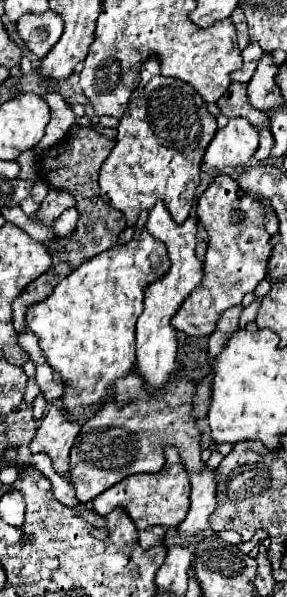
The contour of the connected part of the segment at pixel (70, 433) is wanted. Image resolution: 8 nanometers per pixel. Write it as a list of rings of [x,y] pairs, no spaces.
[[[55,403],[45,413],[37,435],[33,437],[29,449],[31,453],[47,453],[53,461],[53,467],[63,477],[69,477],[69,449],[79,433],[81,425],[77,421],[69,421],[61,407]]]

